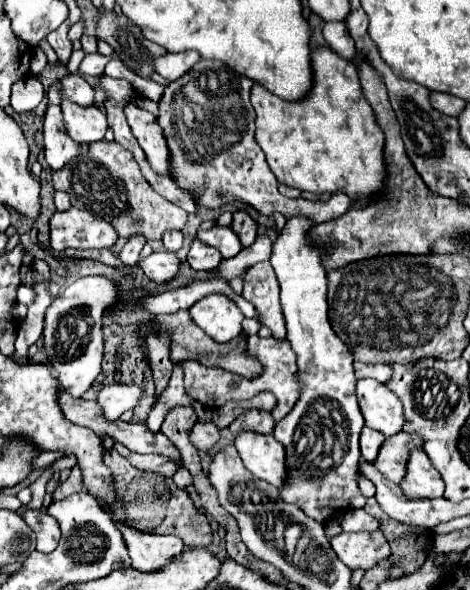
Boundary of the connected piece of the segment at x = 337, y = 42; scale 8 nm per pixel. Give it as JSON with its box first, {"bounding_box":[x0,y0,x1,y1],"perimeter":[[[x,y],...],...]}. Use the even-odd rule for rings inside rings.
{"bounding_box":[324,22,356,60],"perimeter":[[[326,22],[326,26],[324,26],[324,38],[330,44],[330,48],[336,50],[342,58],[352,60],[352,56],[356,56],[354,40],[350,38],[344,22]]]}

